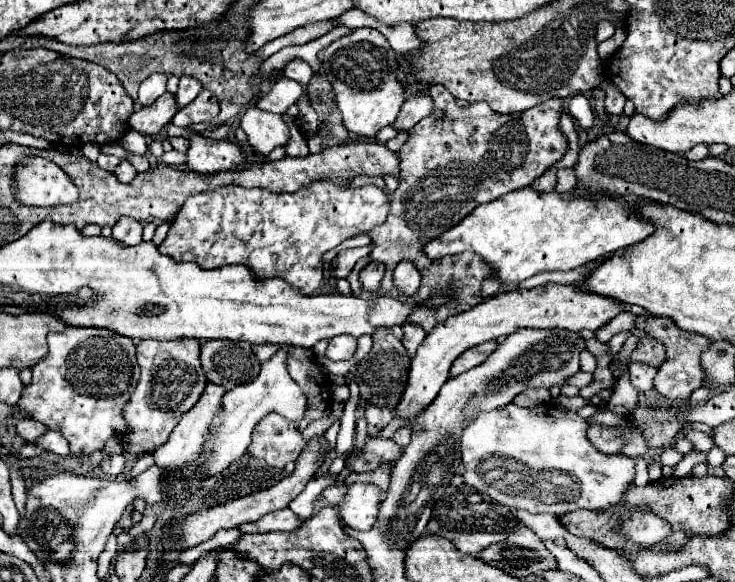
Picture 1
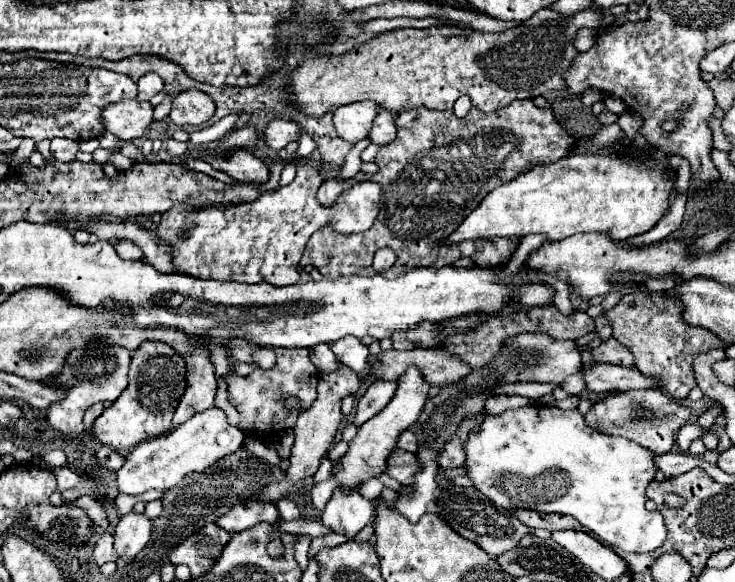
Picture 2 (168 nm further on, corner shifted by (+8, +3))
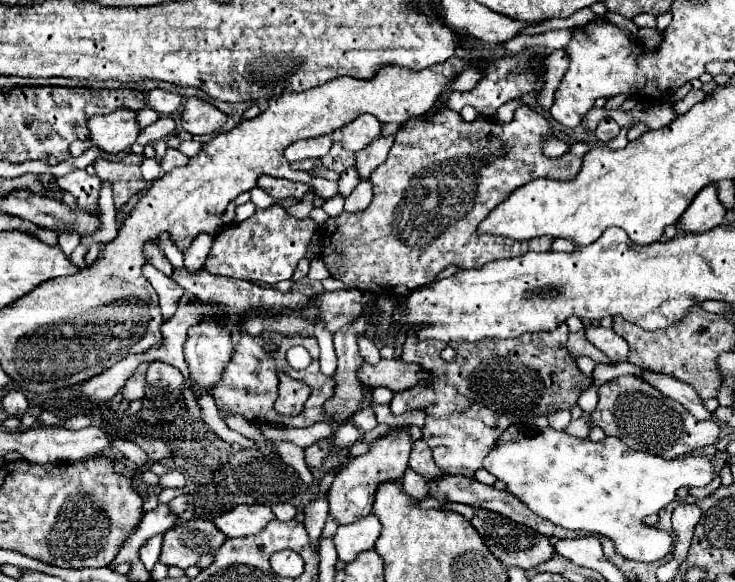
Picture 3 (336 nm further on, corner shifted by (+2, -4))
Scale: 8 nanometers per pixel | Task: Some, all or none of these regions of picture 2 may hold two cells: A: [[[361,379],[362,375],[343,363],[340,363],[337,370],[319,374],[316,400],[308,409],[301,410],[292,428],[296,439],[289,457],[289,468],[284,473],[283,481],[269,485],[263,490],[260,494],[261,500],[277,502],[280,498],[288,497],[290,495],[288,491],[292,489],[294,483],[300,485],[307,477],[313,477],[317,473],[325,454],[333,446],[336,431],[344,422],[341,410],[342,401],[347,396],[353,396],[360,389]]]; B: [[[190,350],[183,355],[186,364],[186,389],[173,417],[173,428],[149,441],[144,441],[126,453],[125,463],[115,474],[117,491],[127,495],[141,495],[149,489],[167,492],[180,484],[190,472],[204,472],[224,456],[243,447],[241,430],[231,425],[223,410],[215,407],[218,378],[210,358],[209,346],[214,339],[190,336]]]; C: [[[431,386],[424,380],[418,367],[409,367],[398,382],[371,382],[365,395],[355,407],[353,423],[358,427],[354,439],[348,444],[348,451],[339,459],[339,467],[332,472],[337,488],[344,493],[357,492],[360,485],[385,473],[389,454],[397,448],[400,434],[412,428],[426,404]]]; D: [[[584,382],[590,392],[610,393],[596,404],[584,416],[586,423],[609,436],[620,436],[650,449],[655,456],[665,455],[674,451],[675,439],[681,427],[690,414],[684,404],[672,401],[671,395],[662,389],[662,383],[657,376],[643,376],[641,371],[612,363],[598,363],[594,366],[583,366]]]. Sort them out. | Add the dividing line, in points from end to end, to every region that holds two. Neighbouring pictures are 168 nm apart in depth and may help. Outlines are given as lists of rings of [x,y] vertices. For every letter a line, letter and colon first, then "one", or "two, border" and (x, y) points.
A: one
B: two, border (214, 406), (196, 412), (189, 419), (174, 427)
C: two, border (397, 382), (395, 393), (385, 406), (358, 427)
D: two, border (661, 388), (638, 387), (617, 390), (615, 392)

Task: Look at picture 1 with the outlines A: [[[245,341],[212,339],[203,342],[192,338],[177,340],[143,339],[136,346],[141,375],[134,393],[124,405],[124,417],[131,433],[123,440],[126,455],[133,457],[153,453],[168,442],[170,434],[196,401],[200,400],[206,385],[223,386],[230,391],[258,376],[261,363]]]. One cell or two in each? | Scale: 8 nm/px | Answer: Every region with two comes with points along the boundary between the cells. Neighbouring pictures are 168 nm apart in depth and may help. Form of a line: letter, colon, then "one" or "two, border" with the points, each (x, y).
A: two, border (202, 342), (200, 344), (199, 359), (204, 375), (209, 382)

